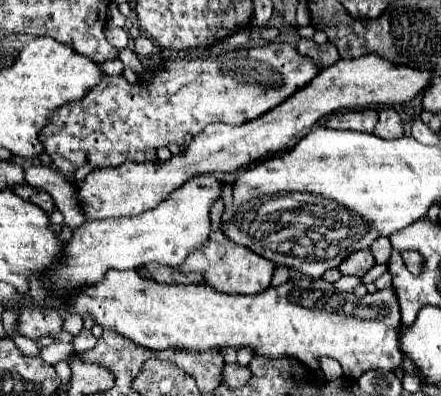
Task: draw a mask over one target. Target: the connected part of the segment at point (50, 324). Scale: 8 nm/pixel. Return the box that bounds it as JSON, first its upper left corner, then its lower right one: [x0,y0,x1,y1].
[16,307,62,341]

